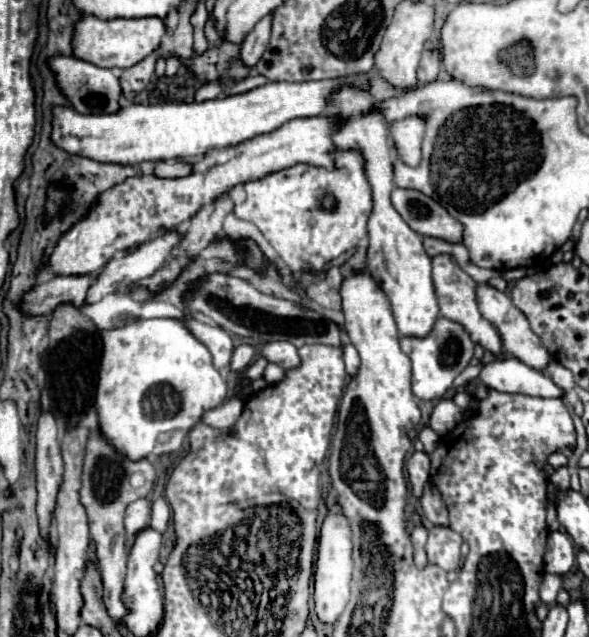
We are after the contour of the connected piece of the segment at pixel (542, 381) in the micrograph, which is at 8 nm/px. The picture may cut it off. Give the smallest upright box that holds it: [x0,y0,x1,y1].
[479,359,565,397]

